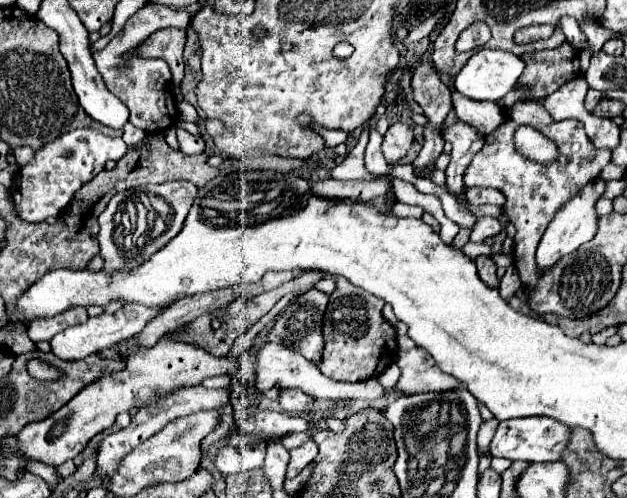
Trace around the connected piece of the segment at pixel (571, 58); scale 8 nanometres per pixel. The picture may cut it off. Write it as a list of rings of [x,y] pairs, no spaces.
[[[568,42],[560,48],[522,54],[522,60],[526,62],[526,70],[518,86],[530,86],[530,92],[522,98],[544,98],[580,74],[578,52]]]

